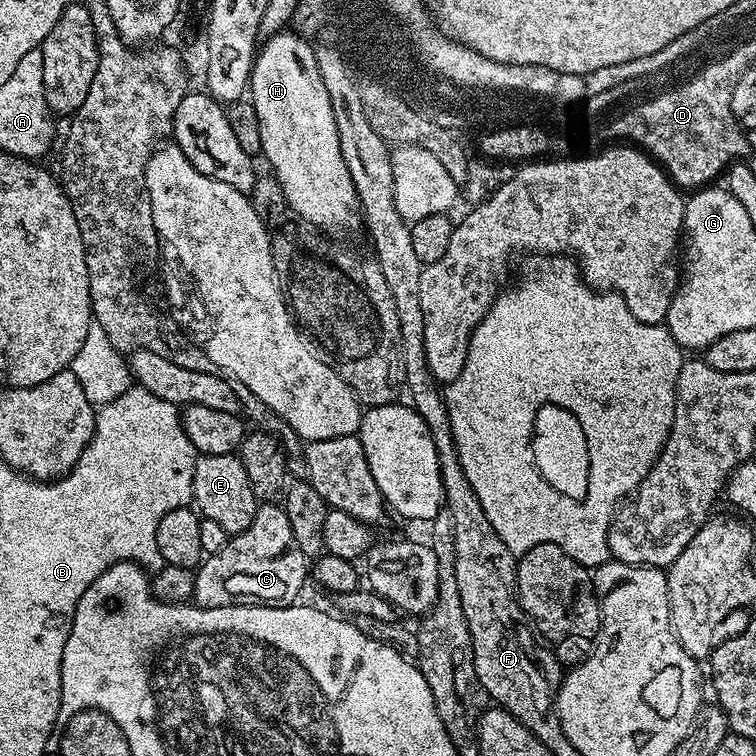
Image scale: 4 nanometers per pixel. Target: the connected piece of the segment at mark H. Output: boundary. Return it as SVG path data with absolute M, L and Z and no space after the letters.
M283 30L274 33L264 43L259 45L256 53L256 61L252 63L252 83L250 85L250 100L252 96L252 108L256 111L256 128L260 131L260 148L268 159L271 175L276 177L286 194L286 202L293 213L296 212L301 221L309 226L319 226L325 233L352 232L362 224L360 215L360 203L358 194L354 190L354 178L350 178L350 170L346 170L346 158L342 158L342 146L338 146L338 126L334 126L334 110L330 110L330 94L326 94L326 85L322 82L322 74L318 74L318 62L316 61L316 48L308 45L300 36L295 36L291 30Z

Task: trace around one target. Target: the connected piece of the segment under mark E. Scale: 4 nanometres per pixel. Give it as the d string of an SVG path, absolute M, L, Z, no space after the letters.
M236 454L197 455L192 499L195 511L203 518L218 522L229 536L237 536L242 530L246 530L246 526L254 522L258 507L254 490L250 490L250 478L246 478L246 466L242 466L240 457Z

